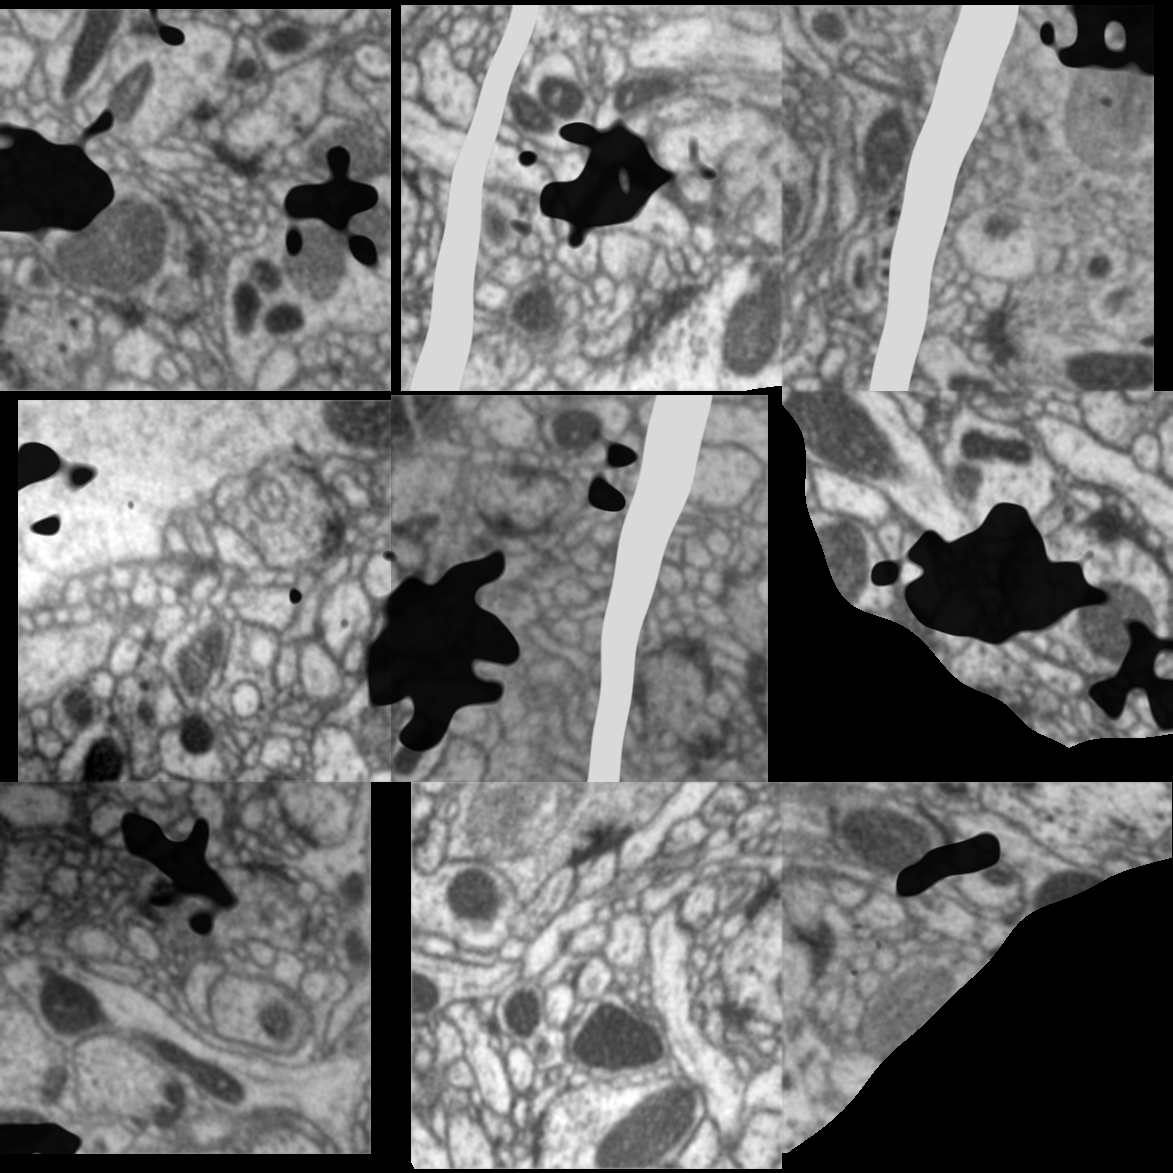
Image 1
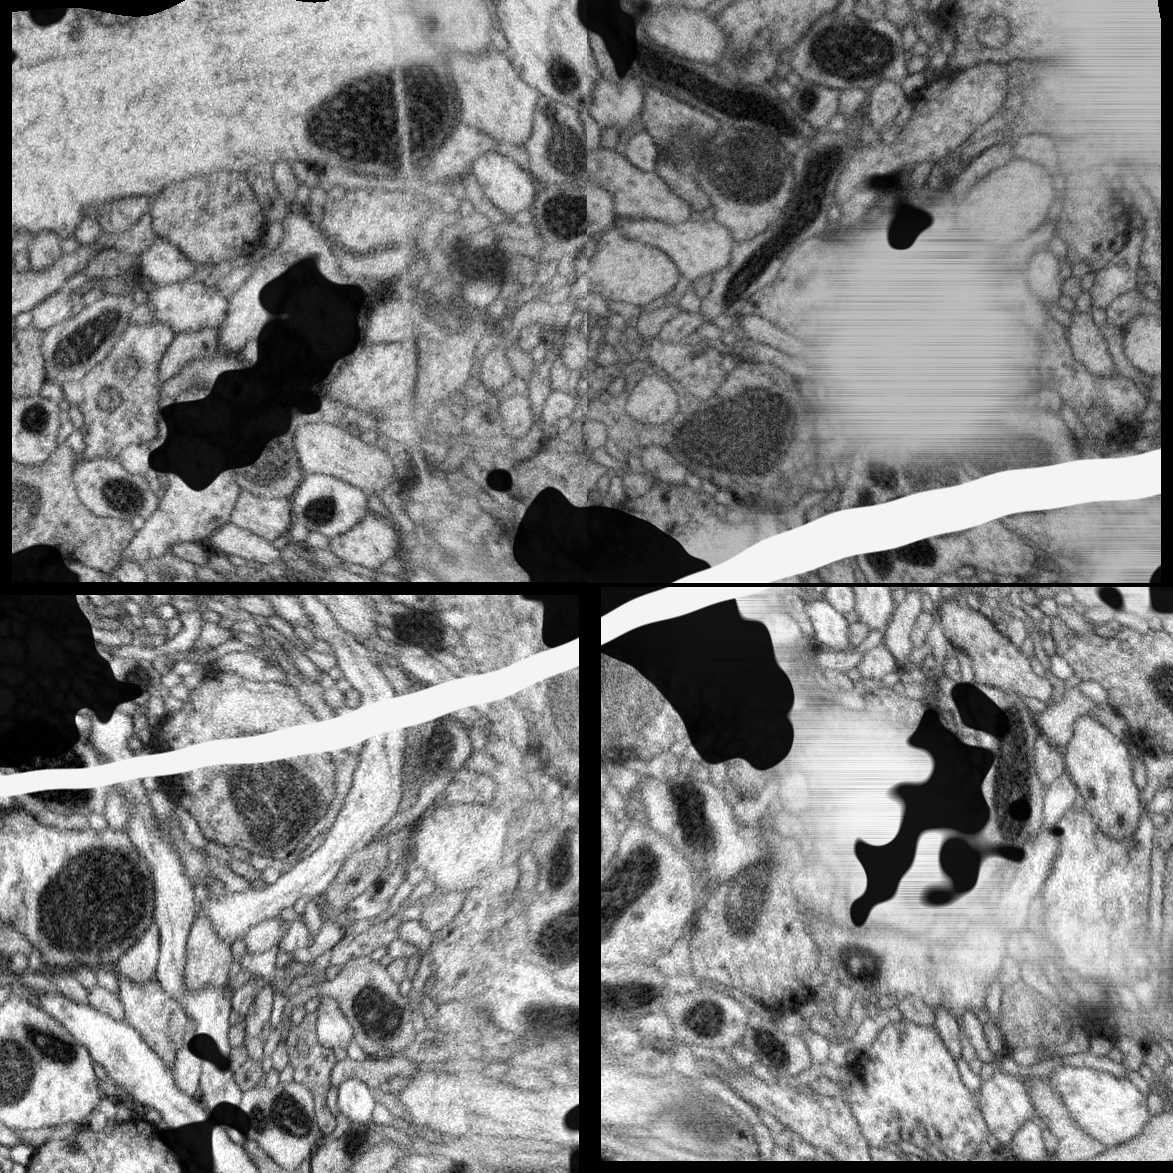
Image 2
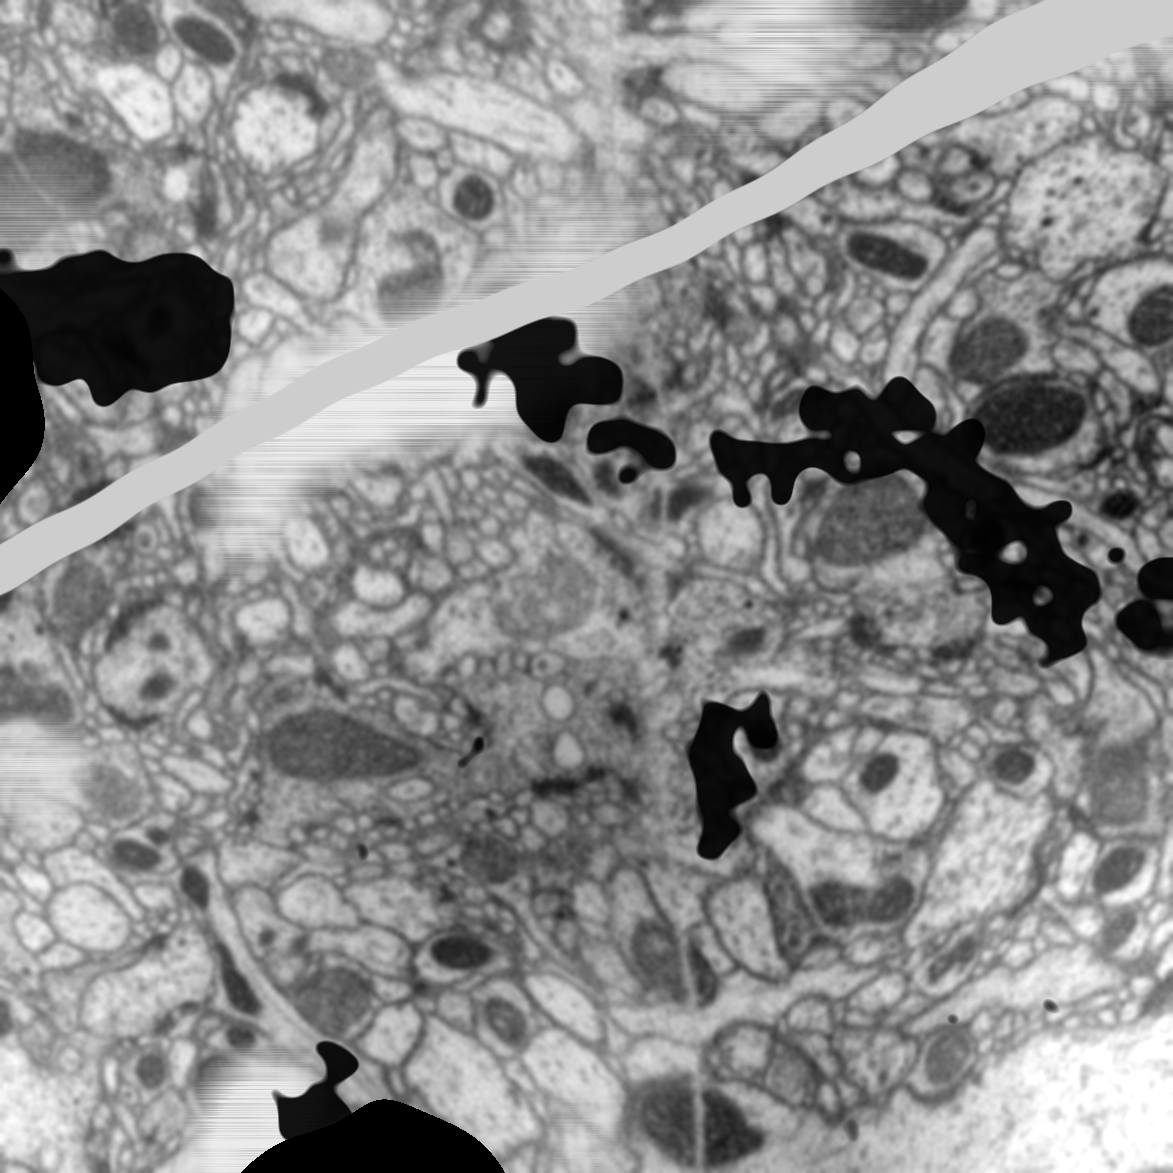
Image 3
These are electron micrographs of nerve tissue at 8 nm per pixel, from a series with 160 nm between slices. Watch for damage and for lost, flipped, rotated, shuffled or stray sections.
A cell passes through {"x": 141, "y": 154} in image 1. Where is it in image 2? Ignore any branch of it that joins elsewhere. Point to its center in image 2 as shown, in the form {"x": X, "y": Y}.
{"x": 756, "y": 327}

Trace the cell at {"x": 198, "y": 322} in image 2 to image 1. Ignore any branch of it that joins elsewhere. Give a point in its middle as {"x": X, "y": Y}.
{"x": 275, "y": 607}

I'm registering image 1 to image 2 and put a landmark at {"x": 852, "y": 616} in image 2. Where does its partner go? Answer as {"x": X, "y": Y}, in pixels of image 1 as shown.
{"x": 197, "y": 795}

